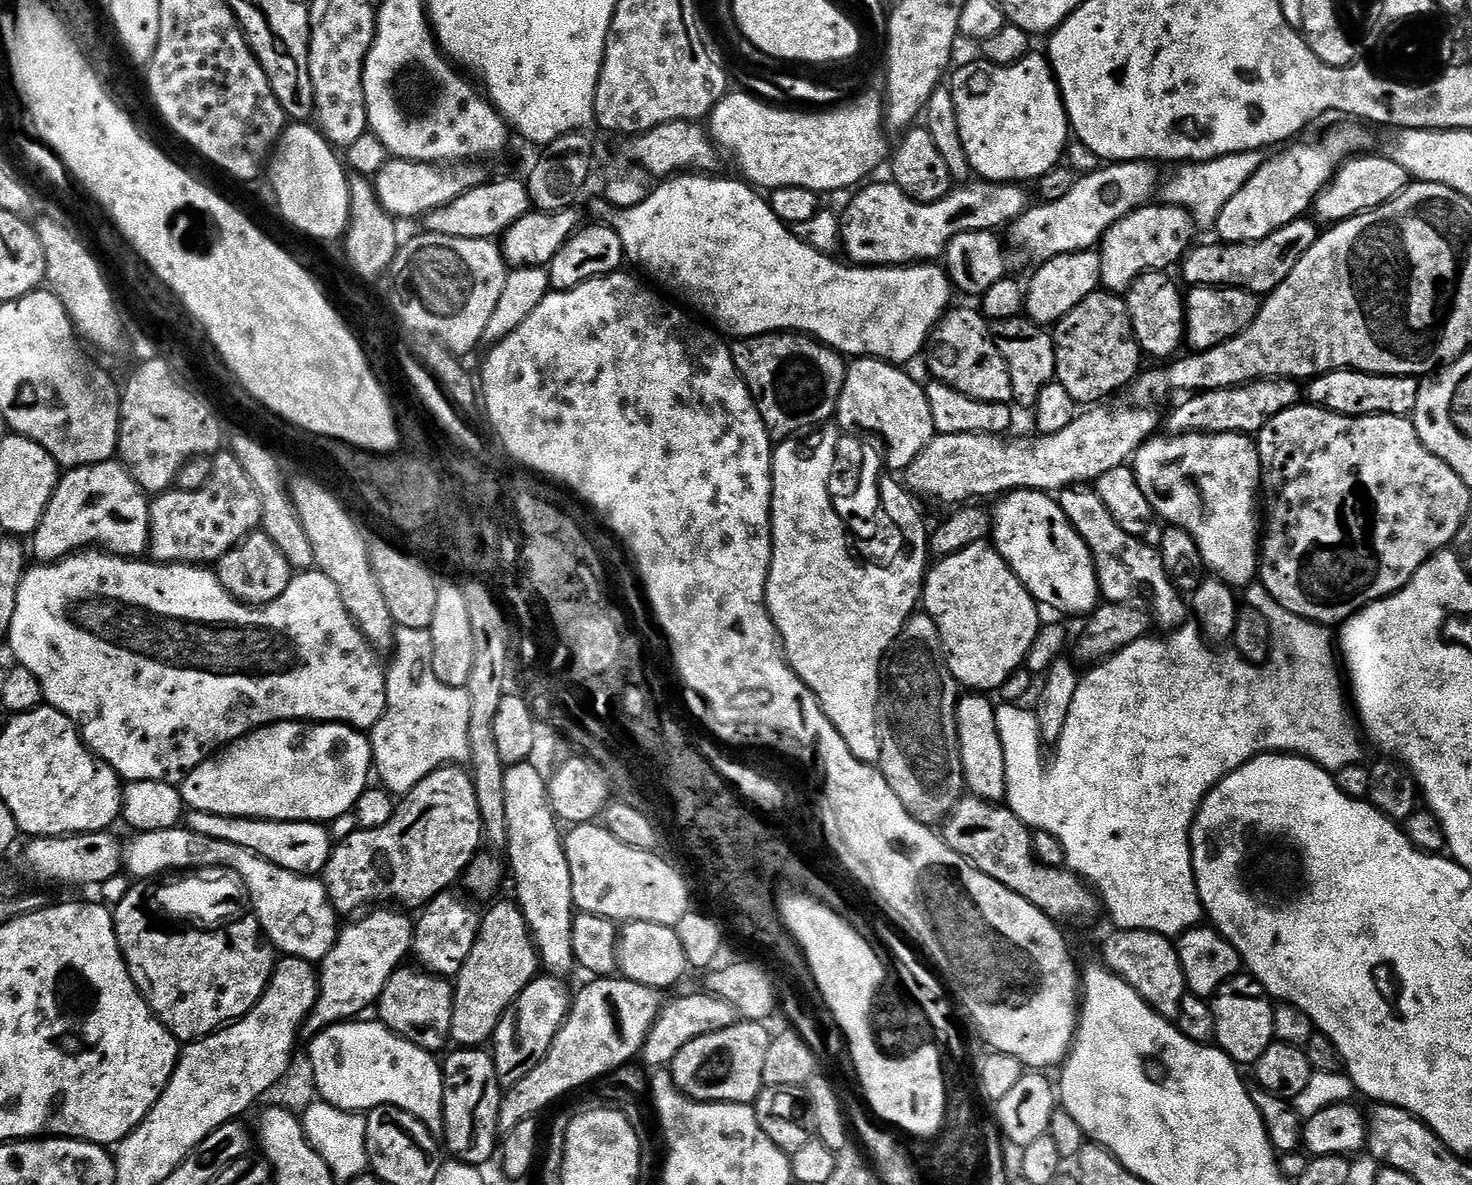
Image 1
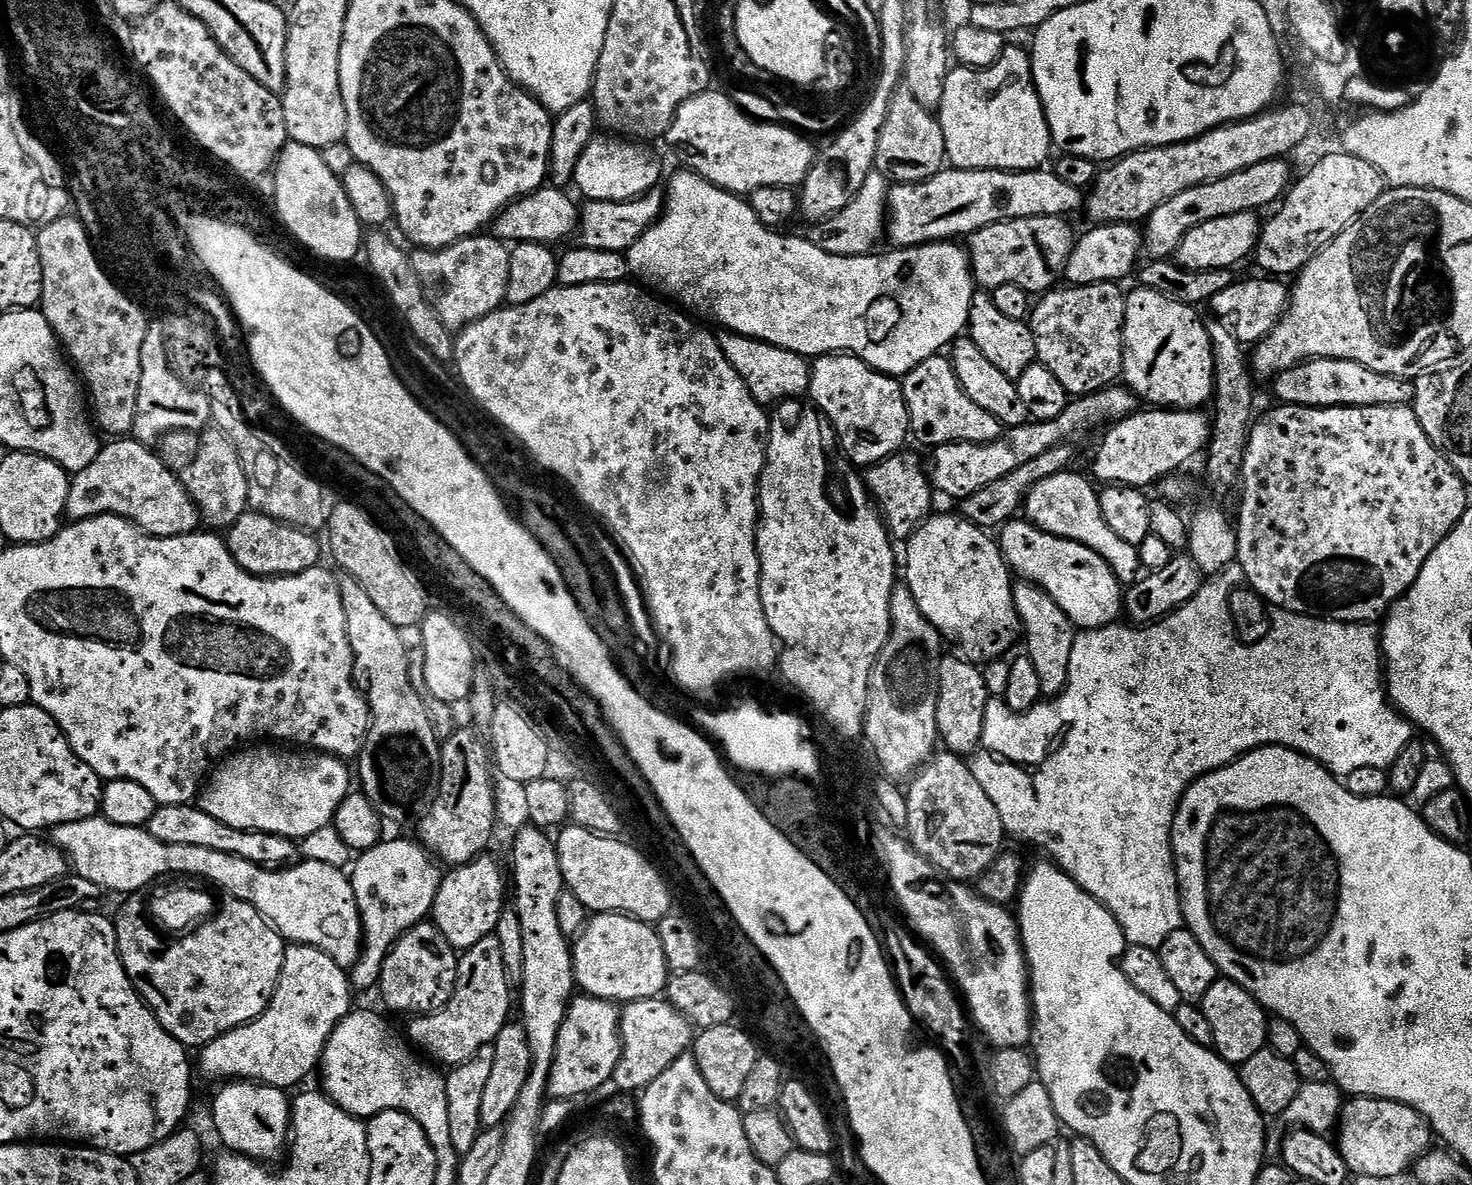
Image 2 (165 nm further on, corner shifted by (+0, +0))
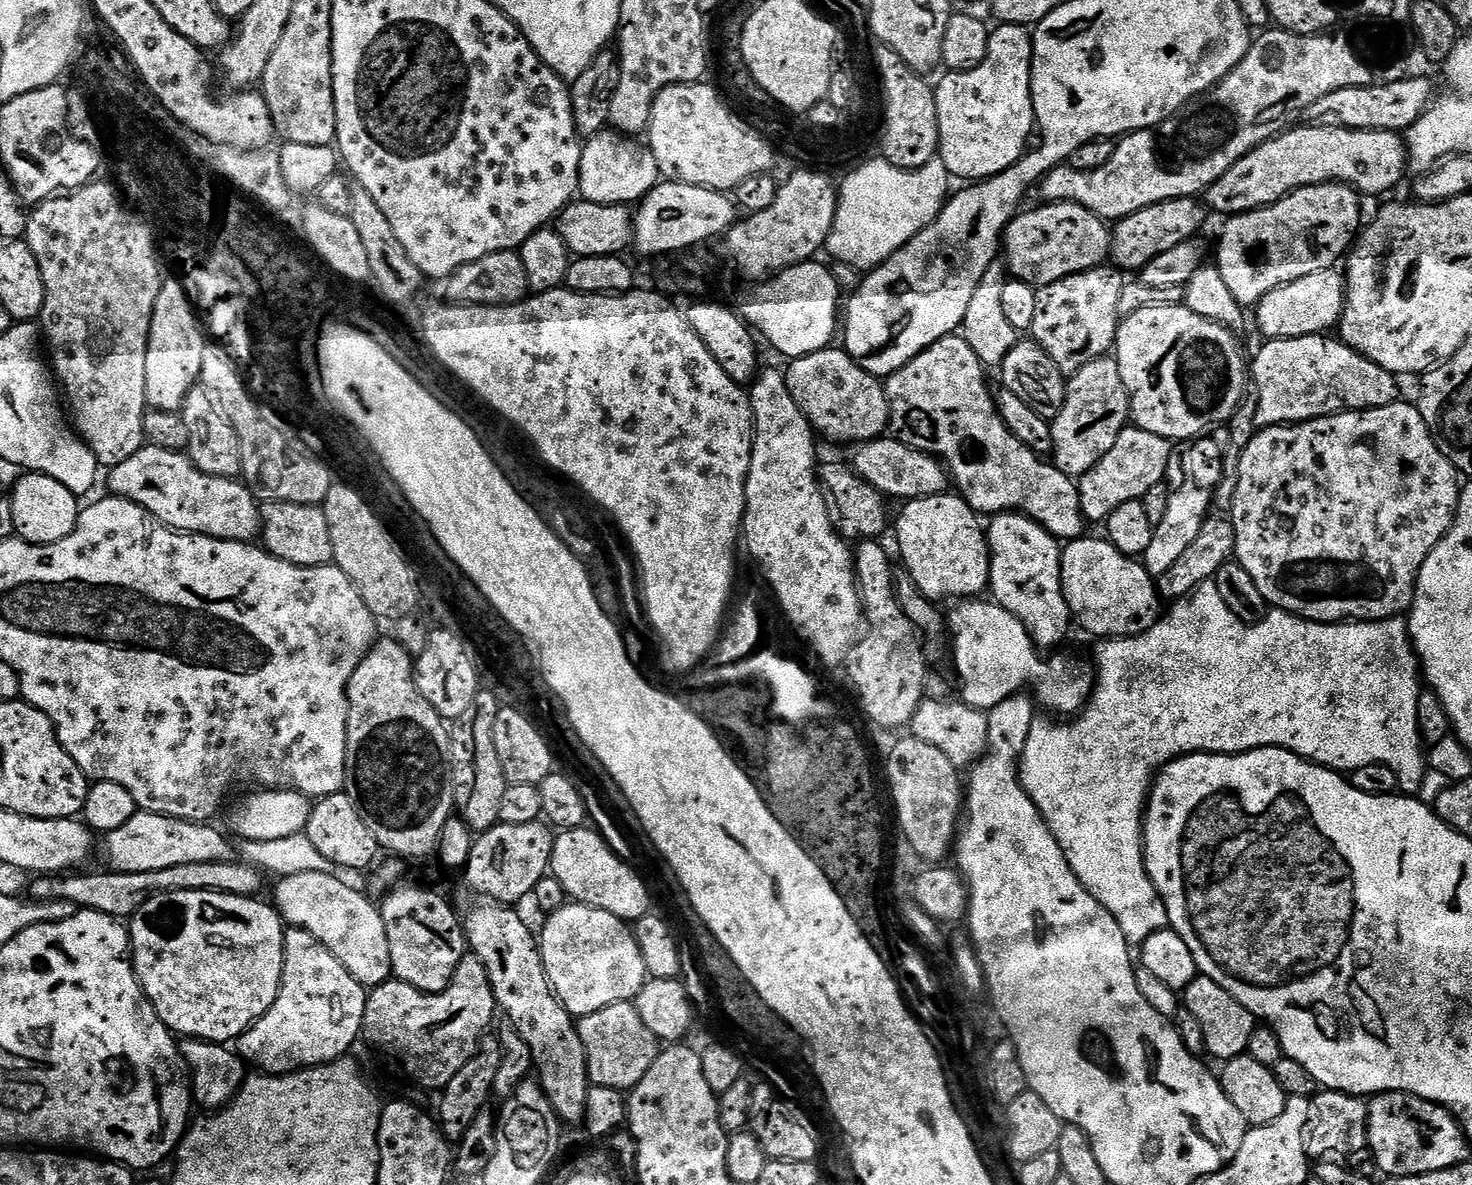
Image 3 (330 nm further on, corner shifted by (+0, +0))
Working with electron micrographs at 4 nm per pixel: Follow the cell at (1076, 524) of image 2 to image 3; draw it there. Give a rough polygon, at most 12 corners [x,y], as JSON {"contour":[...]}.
{"contour":[[963,335],[886,380],[895,439],[991,518],[1085,535],[1077,481],[1009,430]]}

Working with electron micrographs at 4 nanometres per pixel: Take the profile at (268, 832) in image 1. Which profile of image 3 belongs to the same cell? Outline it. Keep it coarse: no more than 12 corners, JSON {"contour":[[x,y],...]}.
{"contour":[[137,811],[107,833],[114,872],[230,862],[211,823]]}

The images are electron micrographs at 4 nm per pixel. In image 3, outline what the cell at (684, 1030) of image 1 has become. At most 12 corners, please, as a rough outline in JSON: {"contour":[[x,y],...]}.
{"contour":[[632,1002],[581,1016],[589,1081],[622,1093],[661,1041]]}

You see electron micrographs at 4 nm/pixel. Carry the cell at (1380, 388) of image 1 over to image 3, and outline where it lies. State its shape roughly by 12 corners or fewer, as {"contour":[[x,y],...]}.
{"contour":[[1328,334],[1268,340],[1256,427],[1397,403],[1397,377]]}

